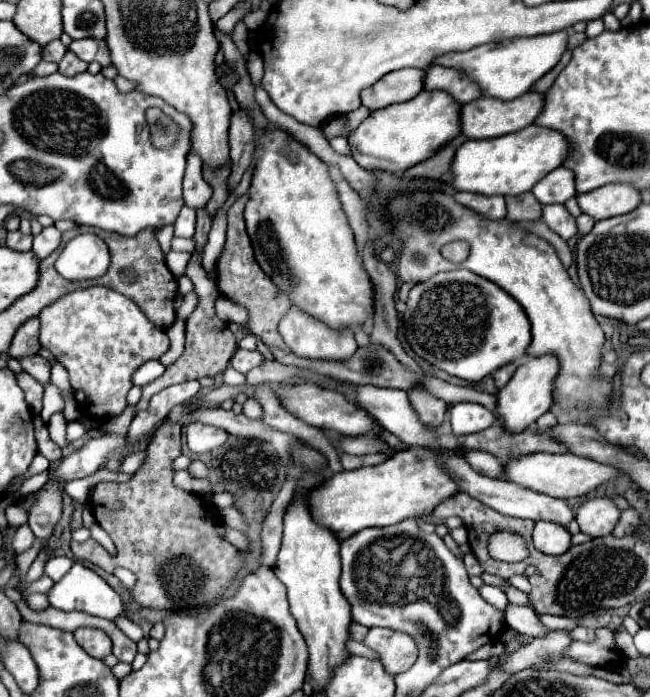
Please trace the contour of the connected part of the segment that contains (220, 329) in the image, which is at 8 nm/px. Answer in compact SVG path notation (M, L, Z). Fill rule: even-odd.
M191 257L189 265L187 265L187 277L195 283L195 293L199 297L199 303L195 307L195 311L189 315L189 319L185 321L187 323L187 341L185 341L185 351L183 355L171 365L167 367L167 371L151 381L149 385L143 387L143 395L141 395L141 401L137 403L137 409L147 409L149 405L149 399L159 393L161 389L169 387L169 385L175 385L175 383L185 383L189 379L201 379L201 377L215 377L217 373L225 371L225 367L229 365L229 359L231 355L235 353L237 349L237 339L233 339L233 333L229 331L227 323L221 321L217 315L215 315L215 299L219 297L219 291L217 291L217 285L207 277L207 273L203 271L203 267L199 265L199 261L195 257Z

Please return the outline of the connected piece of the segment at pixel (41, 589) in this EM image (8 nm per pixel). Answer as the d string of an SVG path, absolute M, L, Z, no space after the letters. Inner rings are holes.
M43 575L39 580L37 580L33 584L31 584L27 590L22 593L22 596L25 600L27 600L30 593L38 592L38 593L48 593L48 591L53 587L54 581L48 577L47 575Z

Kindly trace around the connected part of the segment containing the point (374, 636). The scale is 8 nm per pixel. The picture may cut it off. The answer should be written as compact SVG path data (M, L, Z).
M375 627L369 629L363 645L373 649L381 657L385 671L393 673L393 677L407 671L417 661L417 645L407 633Z

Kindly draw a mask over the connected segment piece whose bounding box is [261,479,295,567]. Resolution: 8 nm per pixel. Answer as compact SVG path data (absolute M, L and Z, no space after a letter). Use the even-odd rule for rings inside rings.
M287 479L283 489L279 491L277 499L271 505L271 511L263 523L263 531L261 531L261 539L263 539L263 555L261 555L261 563L267 567L273 567L277 553L279 553L279 545L281 545L281 535L283 535L283 513L287 509L287 505L291 503L293 497L293 489L295 489L295 481Z

